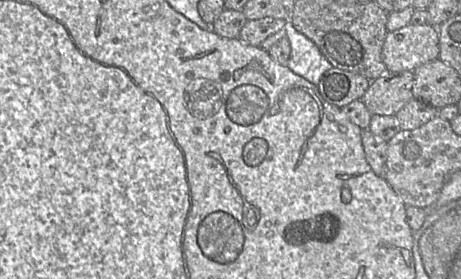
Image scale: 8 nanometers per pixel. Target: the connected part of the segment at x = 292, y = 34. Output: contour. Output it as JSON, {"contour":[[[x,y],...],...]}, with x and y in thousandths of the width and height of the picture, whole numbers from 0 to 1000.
{"contour":[[[629,75],[620,79],[616,104],[631,168],[623,240],[677,301],[690,305],[698,269],[722,240],[720,229],[685,158],[644,111]]]}

